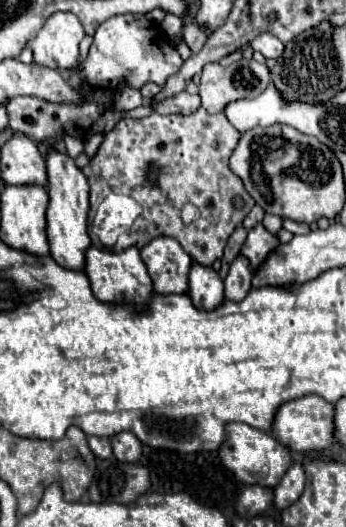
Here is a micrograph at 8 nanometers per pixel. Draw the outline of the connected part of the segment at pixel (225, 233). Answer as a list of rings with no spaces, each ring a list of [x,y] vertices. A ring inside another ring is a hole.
[[[205,108],[189,116],[151,114],[119,120],[83,168],[91,186],[89,218],[95,216],[97,206],[111,190],[127,192],[143,208],[141,218],[133,224],[133,246],[143,248],[155,236],[171,236],[195,262],[213,266],[223,256],[223,248],[235,226],[243,222],[255,204],[239,176],[229,170],[229,156],[239,138],[241,134],[229,124],[223,112],[209,114]],[[235,196],[243,198],[243,208],[233,206]],[[187,202],[193,202],[201,212],[201,218],[189,226],[181,222],[181,206]]]

